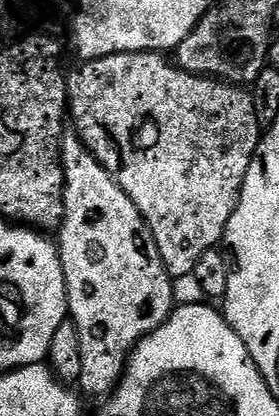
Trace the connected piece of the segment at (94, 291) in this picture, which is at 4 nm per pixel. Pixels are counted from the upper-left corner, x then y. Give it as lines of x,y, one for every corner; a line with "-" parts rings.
64,135
61,143
63,145
63,173
65,174
65,186
63,187
65,210
63,211
63,223
57,229
57,247
65,274
69,319
77,326
77,338
81,338
81,378
78,387
83,388
82,395
84,397
99,396
98,398
103,398
114,389
120,378
123,377
123,371
127,368
127,357
130,356
136,344
144,340
153,330
157,330
171,317
172,311
176,307
173,286
171,285
173,278
165,270
165,262
161,262
157,242
153,242
153,234
149,230
145,218
139,213
137,206
133,206
133,198
129,198
129,194
125,194
125,190
121,190
121,186
117,186
117,182
109,174
109,170
105,170
105,166
101,166
101,162
97,162
95,155
83,145
78,135

